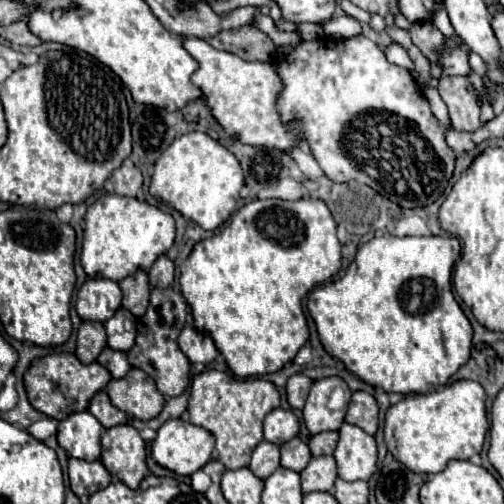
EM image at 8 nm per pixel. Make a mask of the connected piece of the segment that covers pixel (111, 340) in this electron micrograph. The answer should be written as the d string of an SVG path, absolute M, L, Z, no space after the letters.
M118 308L116 314L104 322L108 334L108 346L114 350L128 352L136 340L136 318L126 310Z

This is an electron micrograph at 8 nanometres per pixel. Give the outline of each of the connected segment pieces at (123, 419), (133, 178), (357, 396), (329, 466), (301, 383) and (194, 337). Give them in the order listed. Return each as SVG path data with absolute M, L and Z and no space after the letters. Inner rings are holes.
M102 390L98 392L92 402L90 402L90 408L88 408L96 418L98 422L104 426L104 428L112 428L112 426L118 426L118 424L126 424L128 422L128 414L122 412L120 408L116 408L108 394Z
M120 166L112 176L110 182L114 184L116 194L122 196L136 196L142 188L142 172L136 166Z
M354 392L348 412L346 412L346 422L360 426L368 434L376 434L378 430L378 404L376 398L368 392Z
M316 456L310 464L300 472L302 478L302 492L328 492L334 486L336 474L336 460L334 456Z
M294 374L290 380L288 380L288 386L286 386L286 394L288 394L288 402L292 408L304 408L304 402L308 398L308 392L310 392L310 386L312 386L312 380L304 374Z
M186 326L182 330L178 344L180 344L180 350L188 356L188 360L192 364L206 364L208 366L218 356L214 340L208 334L196 330L194 326Z

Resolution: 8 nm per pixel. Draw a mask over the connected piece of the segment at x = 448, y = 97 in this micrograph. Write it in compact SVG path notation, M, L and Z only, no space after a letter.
M430 64L430 76L438 78L438 92L450 110L450 122L456 130L476 130L480 122L480 102L472 92L472 84L462 76L444 76L440 64Z

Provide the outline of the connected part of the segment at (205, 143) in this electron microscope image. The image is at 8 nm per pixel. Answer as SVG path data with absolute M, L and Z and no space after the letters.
M188 132L160 154L154 166L150 194L168 202L184 218L196 222L204 230L216 230L236 210L242 186L244 172L236 156L204 132Z

